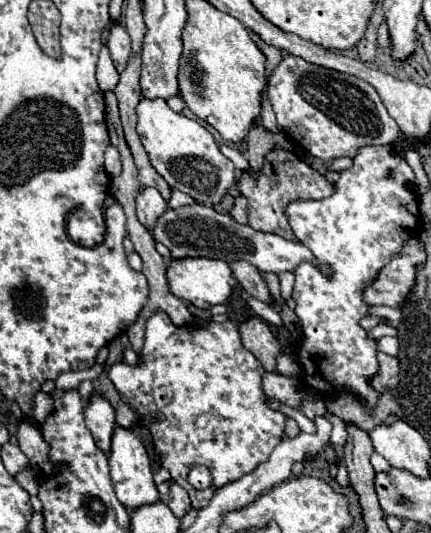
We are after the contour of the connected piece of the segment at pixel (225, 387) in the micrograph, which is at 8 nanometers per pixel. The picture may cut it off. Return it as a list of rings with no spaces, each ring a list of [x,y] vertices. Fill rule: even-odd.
[[[155,312],[145,326],[145,344],[139,354],[139,364],[129,366],[125,362],[113,364],[109,378],[115,388],[125,396],[133,410],[137,410],[149,424],[155,444],[155,454],[161,460],[161,466],[169,470],[171,478],[183,486],[191,498],[191,506],[201,510],[213,498],[213,492],[229,482],[239,480],[249,474],[261,462],[269,458],[273,448],[283,440],[285,416],[271,410],[265,404],[265,394],[261,388],[263,366],[257,358],[245,350],[241,336],[233,322],[209,322],[207,326],[185,324],[175,326],[165,312]],[[195,466],[209,468],[213,484],[207,490],[197,490],[189,484],[189,472]]]

